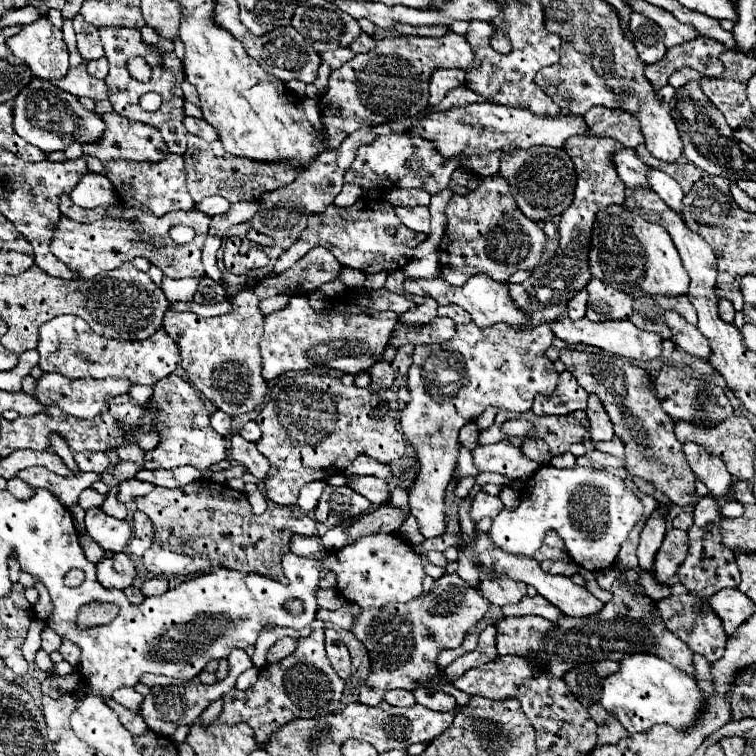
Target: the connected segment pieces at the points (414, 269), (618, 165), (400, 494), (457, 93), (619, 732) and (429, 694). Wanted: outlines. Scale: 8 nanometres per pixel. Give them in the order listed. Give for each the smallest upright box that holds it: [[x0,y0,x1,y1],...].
[[403,253,439,279],[613,149,649,187],[389,487,410,514],[427,85,485,111],[589,703,629,747],[413,687,457,711]]

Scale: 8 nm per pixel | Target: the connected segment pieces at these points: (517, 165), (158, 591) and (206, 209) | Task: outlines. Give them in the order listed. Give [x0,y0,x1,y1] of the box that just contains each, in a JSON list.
[[501,147,575,221],[141,577,169,597],[195,197,229,217]]

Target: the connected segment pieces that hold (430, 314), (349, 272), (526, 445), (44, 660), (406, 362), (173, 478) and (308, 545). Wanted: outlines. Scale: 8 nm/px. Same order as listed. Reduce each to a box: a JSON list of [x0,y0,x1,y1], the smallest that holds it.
[[399,297,437,327],[339,267,365,289],[521,439,551,465],[35,649,55,673],[391,345,413,375],[135,467,205,489],[289,535,327,559]]

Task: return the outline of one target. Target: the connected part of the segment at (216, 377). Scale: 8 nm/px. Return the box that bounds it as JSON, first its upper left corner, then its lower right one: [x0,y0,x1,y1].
[161,289,267,415]

